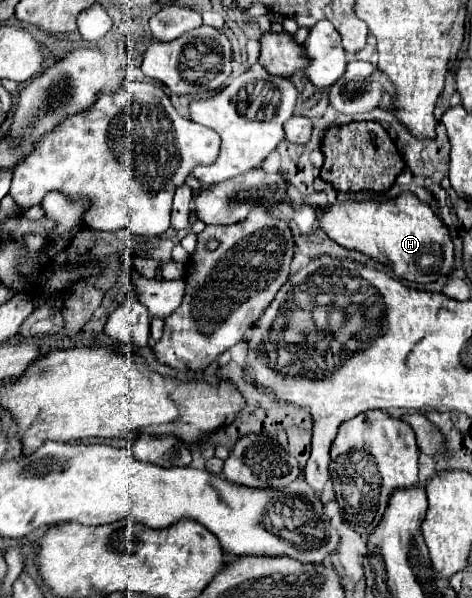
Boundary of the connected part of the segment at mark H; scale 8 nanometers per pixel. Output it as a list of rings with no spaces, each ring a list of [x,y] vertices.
[[[401,193],[383,203],[335,203],[323,209],[321,229],[341,247],[361,251],[385,263],[399,279],[433,283],[453,271],[453,241],[437,211],[413,193]]]

